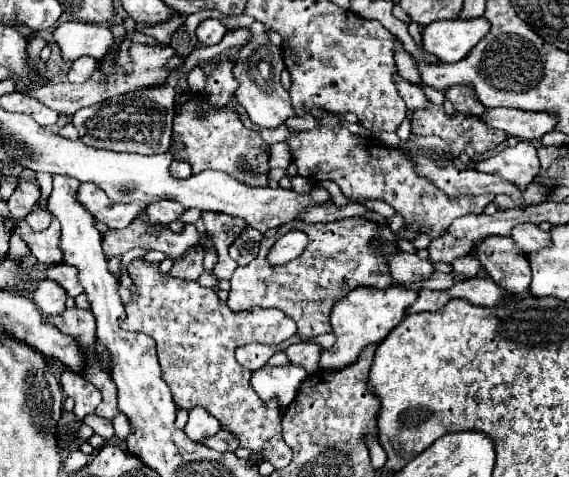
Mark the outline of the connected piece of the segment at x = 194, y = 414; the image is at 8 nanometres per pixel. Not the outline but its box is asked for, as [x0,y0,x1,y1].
[184,409,220,441]

